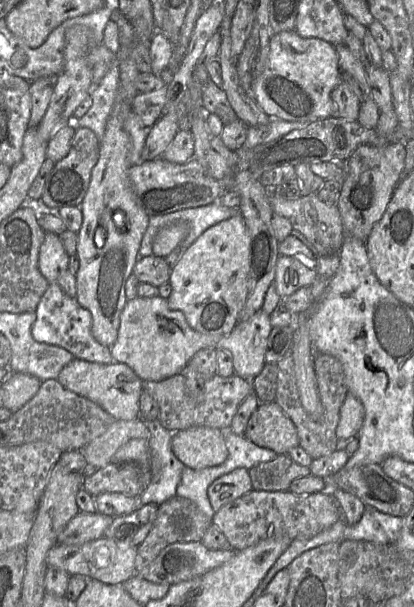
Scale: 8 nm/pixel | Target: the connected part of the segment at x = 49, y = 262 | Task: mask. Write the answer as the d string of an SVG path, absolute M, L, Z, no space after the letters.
M46 232L39 249L38 268L49 283L57 283L60 274L68 270L69 257L59 236Z

